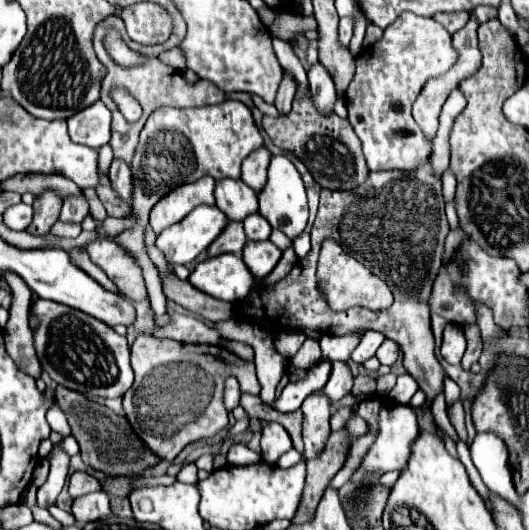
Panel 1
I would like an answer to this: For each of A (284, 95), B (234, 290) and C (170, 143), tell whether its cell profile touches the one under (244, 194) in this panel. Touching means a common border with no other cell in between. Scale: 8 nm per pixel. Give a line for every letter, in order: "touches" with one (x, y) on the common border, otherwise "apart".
A: apart
B: apart
C: touches (228, 177)

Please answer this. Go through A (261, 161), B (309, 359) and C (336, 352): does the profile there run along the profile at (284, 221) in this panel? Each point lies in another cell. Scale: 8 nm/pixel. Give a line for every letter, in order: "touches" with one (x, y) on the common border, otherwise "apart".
A: touches (267, 173)
B: apart
C: apart

